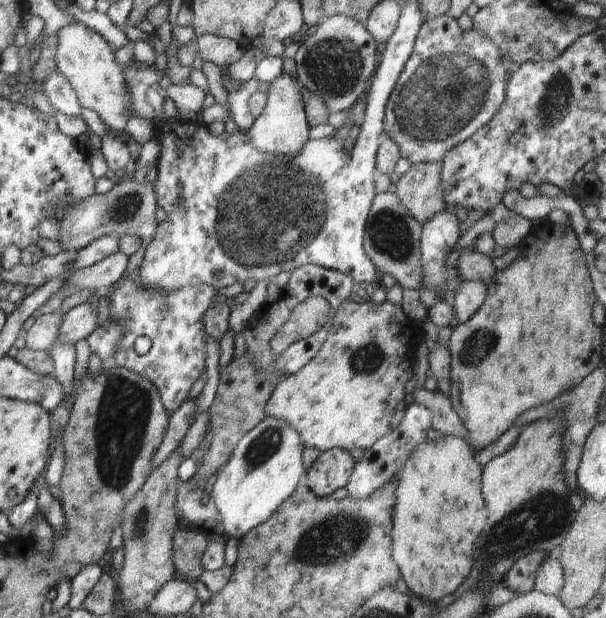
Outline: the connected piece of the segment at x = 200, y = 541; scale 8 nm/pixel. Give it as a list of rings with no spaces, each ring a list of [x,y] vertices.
[[[179,527],[173,535],[173,554],[175,555],[176,573],[186,581],[199,580],[205,572],[201,557],[207,549],[207,537],[201,532],[194,532]]]

